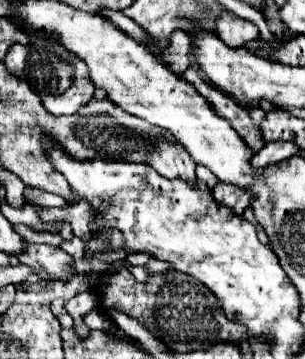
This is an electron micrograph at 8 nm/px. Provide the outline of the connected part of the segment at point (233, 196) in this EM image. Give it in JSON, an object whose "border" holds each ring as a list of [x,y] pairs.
{"border":[[[216,183],[214,185],[214,199],[218,201],[218,203],[222,203],[222,205],[228,205],[228,207],[232,207],[232,211],[236,213],[238,209],[238,213],[244,213],[244,205],[248,205],[250,203],[250,195],[248,193],[244,193],[242,189],[238,189],[238,187],[234,187],[234,185],[226,185],[226,183]]]}

